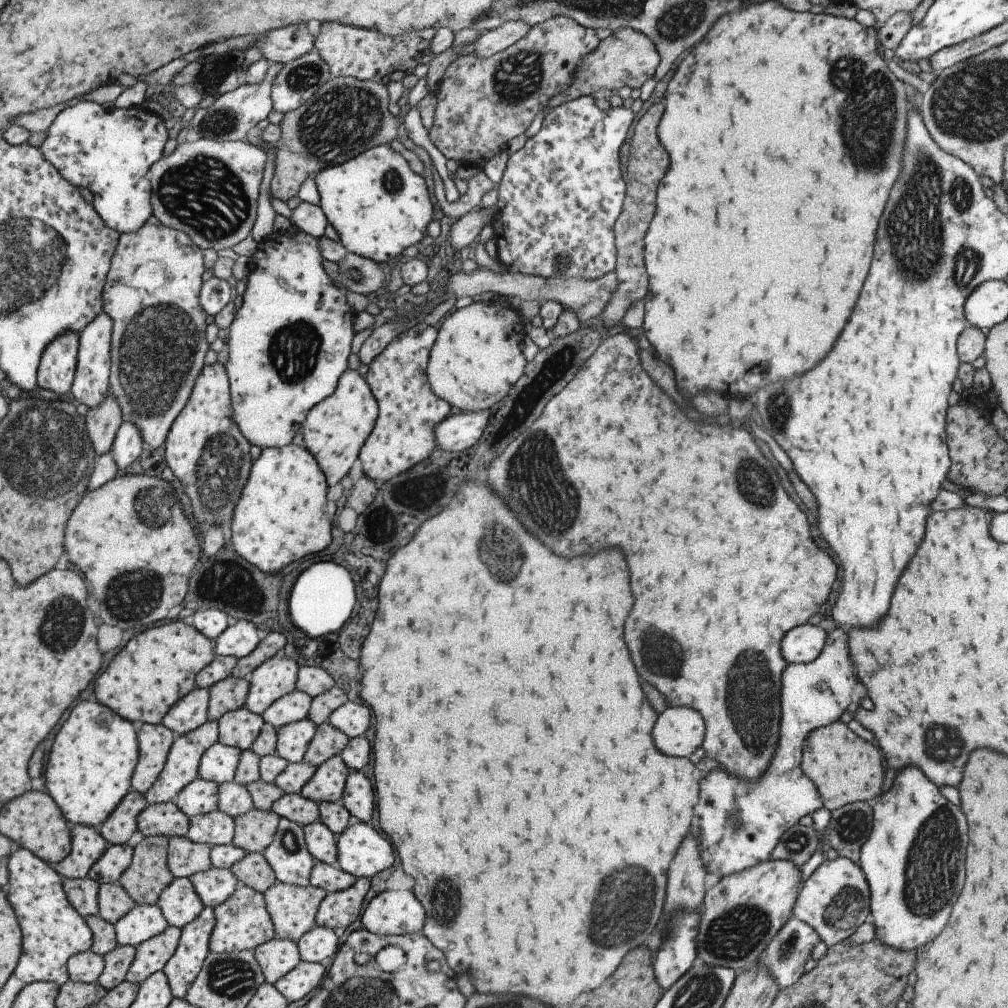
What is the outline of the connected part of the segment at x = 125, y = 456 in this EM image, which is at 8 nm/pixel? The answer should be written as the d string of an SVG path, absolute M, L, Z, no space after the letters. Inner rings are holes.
M131 421L120 422L110 446L117 474L120 474L125 466L129 466L141 454L143 443L139 429L131 424Z

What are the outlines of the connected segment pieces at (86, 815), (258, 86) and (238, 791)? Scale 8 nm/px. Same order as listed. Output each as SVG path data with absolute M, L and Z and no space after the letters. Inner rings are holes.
M79 702L71 708L67 720L61 724L59 732L53 738L53 746L47 754L45 763L45 788L51 800L57 805L66 822L72 825L98 827L117 803L131 790L130 778L138 759L136 725L109 708L96 702Z
M275 61L269 63L262 80L257 83L248 84L242 82L237 88L221 93L212 104L206 108L198 108L191 119L191 127L197 130L199 136L204 138L217 138L221 141L241 141L245 139L245 134L255 129L255 124L259 120L266 118L272 109L270 101L270 88L278 72L284 66L283 62Z
M231 780L218 784L217 808L232 819L252 809L252 800L244 785Z

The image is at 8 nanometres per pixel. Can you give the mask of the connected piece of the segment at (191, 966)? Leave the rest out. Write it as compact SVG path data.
M204 906L201 912L184 924L180 930L177 946L171 958L163 965L162 971L166 976L172 998L183 999L189 985L197 976L205 955L209 952L209 935L214 925L214 916L211 907Z

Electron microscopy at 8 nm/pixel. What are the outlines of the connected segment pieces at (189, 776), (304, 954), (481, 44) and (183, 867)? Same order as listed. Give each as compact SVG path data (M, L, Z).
M205 721L191 732L175 736L169 747L164 765L153 784L142 794L147 805L172 802L174 796L186 784L197 778L197 765L206 748L216 742L218 735L217 721Z
M313 926L296 942L301 961L319 963L338 949L337 936L331 929Z
M521 19L505 21L501 26L489 29L478 36L474 51L478 57L488 57L523 38L530 26Z
M168 837L166 865L174 878L190 877L212 866L210 846L191 842L187 837Z

